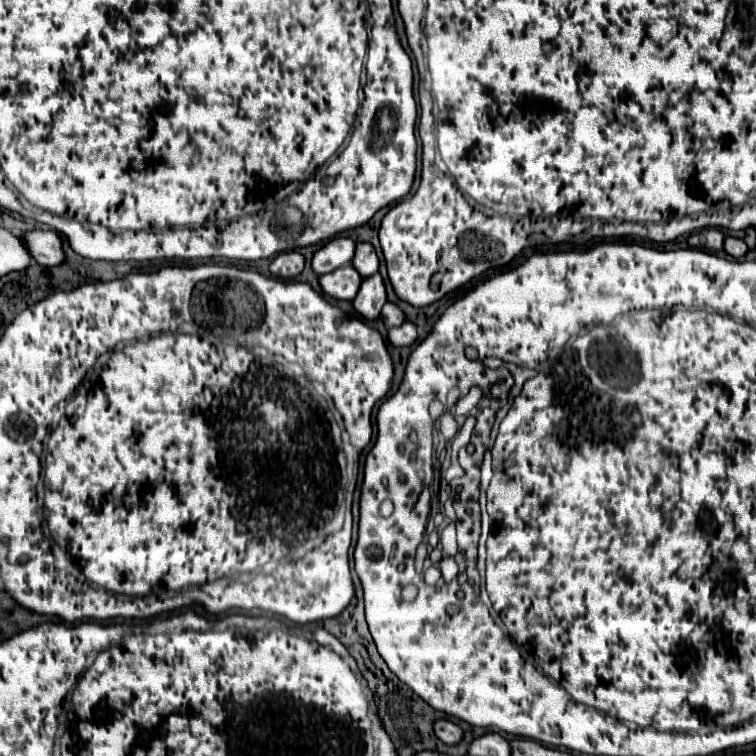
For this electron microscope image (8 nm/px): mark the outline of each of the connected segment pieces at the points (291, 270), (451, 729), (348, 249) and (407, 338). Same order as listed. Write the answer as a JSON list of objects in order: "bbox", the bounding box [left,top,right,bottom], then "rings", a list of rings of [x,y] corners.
[{"bbox":[269,251,305,279],"rings":[[[289,251],[289,253],[281,253],[271,265],[269,271],[275,277],[283,277],[283,279],[293,279],[297,277],[305,267],[305,257],[297,251]]]},{"bbox":[433,719,463,745],"rings":[[[437,719],[437,723],[433,723],[433,731],[447,745],[459,743],[459,739],[463,737],[461,727],[455,725],[455,723],[451,723],[451,721],[447,721],[447,719]]]},{"bbox":[311,237,355,275],"rings":[[[337,237],[323,245],[311,261],[311,267],[317,275],[325,275],[335,271],[341,265],[351,265],[353,261],[353,251],[355,251],[355,241],[349,237]]]},{"bbox":[389,321,417,347],"rings":[[[405,321],[399,327],[389,329],[389,341],[397,347],[407,347],[417,339],[417,325],[411,321]]]}]

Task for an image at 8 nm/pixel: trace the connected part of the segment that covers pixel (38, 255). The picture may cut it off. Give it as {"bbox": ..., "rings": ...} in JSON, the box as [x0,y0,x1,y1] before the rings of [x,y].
{"bbox":[21,229,63,267],"rings":[[[33,229],[25,231],[21,235],[25,239],[25,247],[29,247],[29,255],[33,255],[33,261],[37,261],[43,267],[53,267],[63,263],[63,249],[61,239],[51,229]]]}

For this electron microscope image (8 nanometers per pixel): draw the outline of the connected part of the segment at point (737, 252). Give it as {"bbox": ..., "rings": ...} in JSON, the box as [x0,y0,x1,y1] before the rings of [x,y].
{"bbox":[723,237,747,259],"rings":[[[727,237],[725,243],[723,243],[723,249],[725,249],[727,255],[731,255],[735,259],[741,259],[747,253],[747,245],[741,239],[735,239],[735,237]]]}

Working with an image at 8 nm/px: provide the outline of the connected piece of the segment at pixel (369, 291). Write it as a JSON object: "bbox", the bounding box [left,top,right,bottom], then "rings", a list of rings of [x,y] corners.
{"bbox":[353,273,387,319],"rings":[[[375,273],[369,279],[363,279],[361,289],[359,289],[357,297],[353,299],[353,307],[365,319],[377,319],[385,301],[387,301],[387,291],[383,285],[383,277],[379,273]]]}

